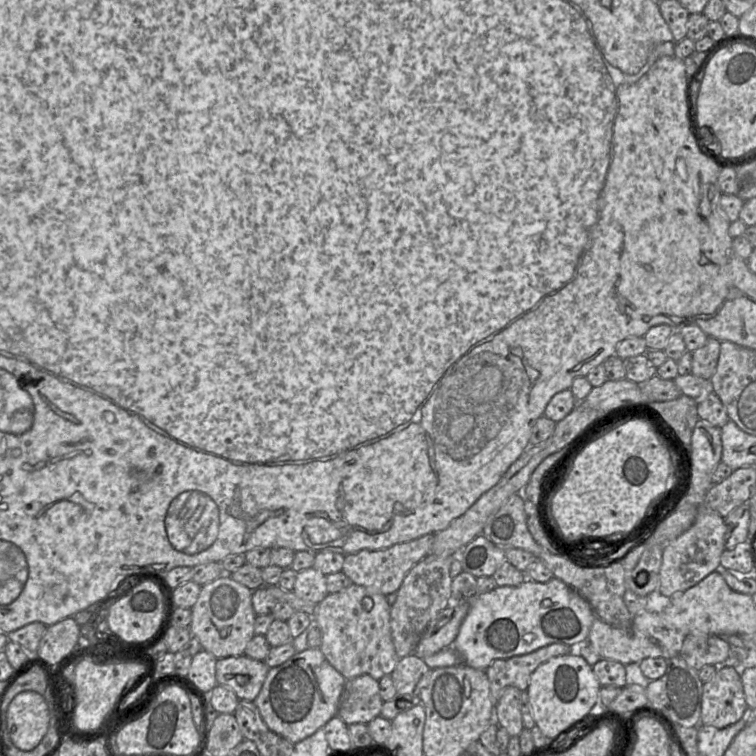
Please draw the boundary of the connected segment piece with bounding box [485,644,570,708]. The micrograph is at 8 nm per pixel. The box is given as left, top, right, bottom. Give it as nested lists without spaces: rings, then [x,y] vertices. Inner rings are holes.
[[[550,644],[531,653],[499,659],[492,662],[485,673],[489,680],[490,692],[494,701],[494,708],[501,692],[508,686],[526,691],[531,674],[547,660],[570,654],[570,646],[566,644]]]

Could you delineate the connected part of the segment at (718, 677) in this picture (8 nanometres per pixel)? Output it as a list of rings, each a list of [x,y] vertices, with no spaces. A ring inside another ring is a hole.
[[[723,667],[703,684],[701,725],[725,728],[739,721],[747,708],[741,675],[736,668]]]

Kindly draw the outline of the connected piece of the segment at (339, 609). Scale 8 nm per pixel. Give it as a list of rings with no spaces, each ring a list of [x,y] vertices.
[[[353,583],[315,605],[312,618],[321,631],[319,649],[346,680],[370,675],[379,681],[393,672],[399,658],[391,636],[390,608],[391,598]]]

